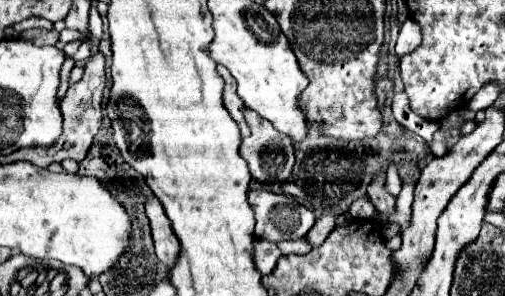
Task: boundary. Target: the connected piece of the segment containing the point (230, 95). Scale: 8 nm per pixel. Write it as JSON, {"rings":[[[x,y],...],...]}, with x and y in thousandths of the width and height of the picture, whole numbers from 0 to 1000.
{"rings":[[[430,223],[430,243],[434,243],[434,250],[442,257],[442,270],[446,270],[442,351],[446,351],[450,378],[457,385],[457,399],[461,399],[461,405],[473,419],[477,466],[489,466],[489,459],[493,459],[493,439],[489,439],[489,412],[485,412],[485,399],[481,399],[481,365],[485,365],[485,351],[477,345],[477,331],[473,331],[473,324],[469,324],[469,311],[465,311],[469,277],[465,277],[465,264],[457,270],[457,250],[453,250],[453,236],[450,236],[450,230]]]}

